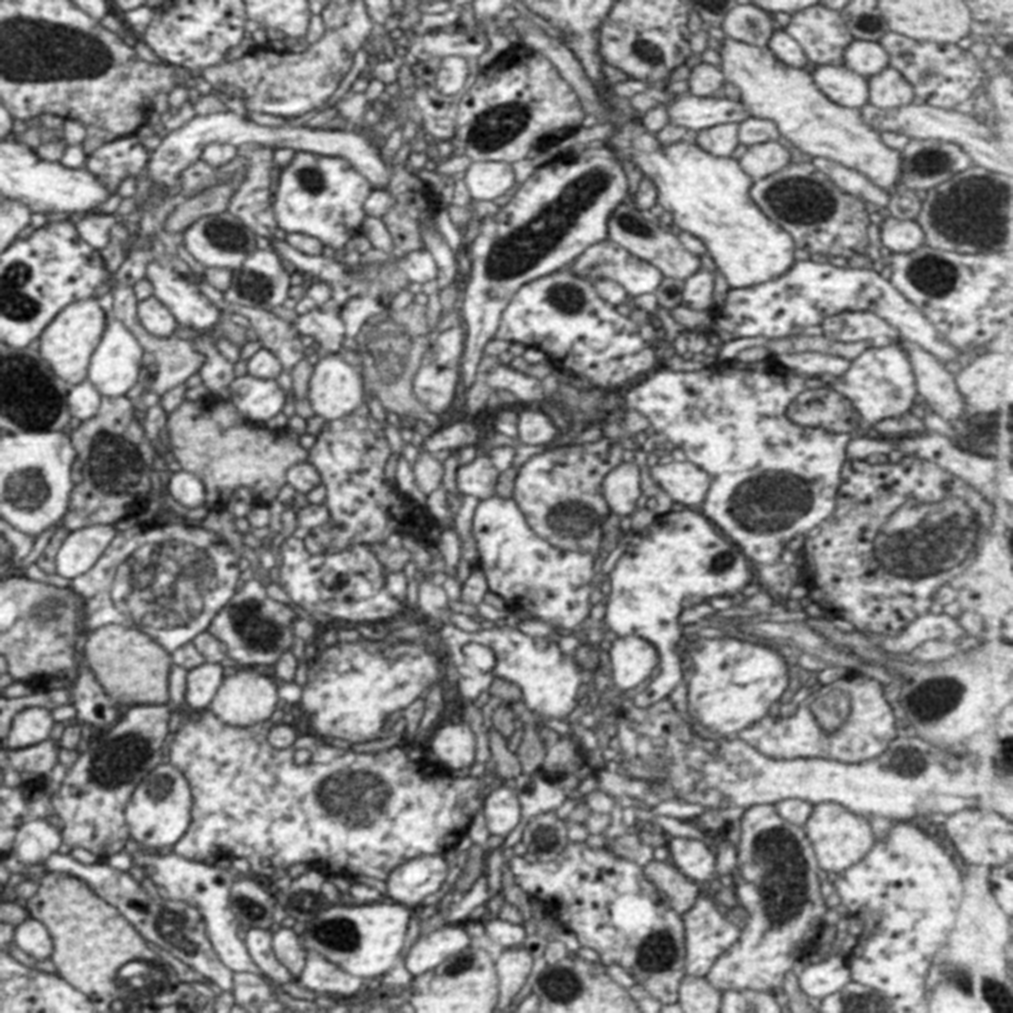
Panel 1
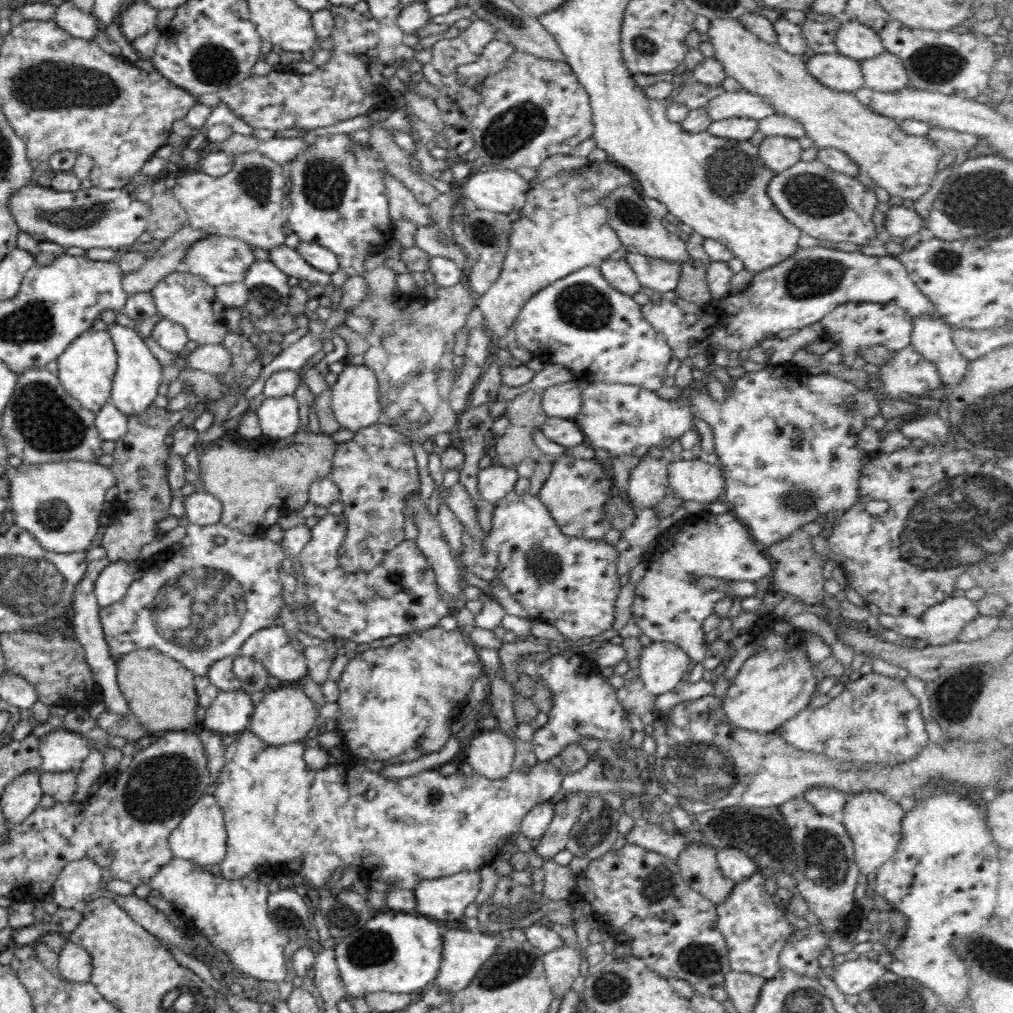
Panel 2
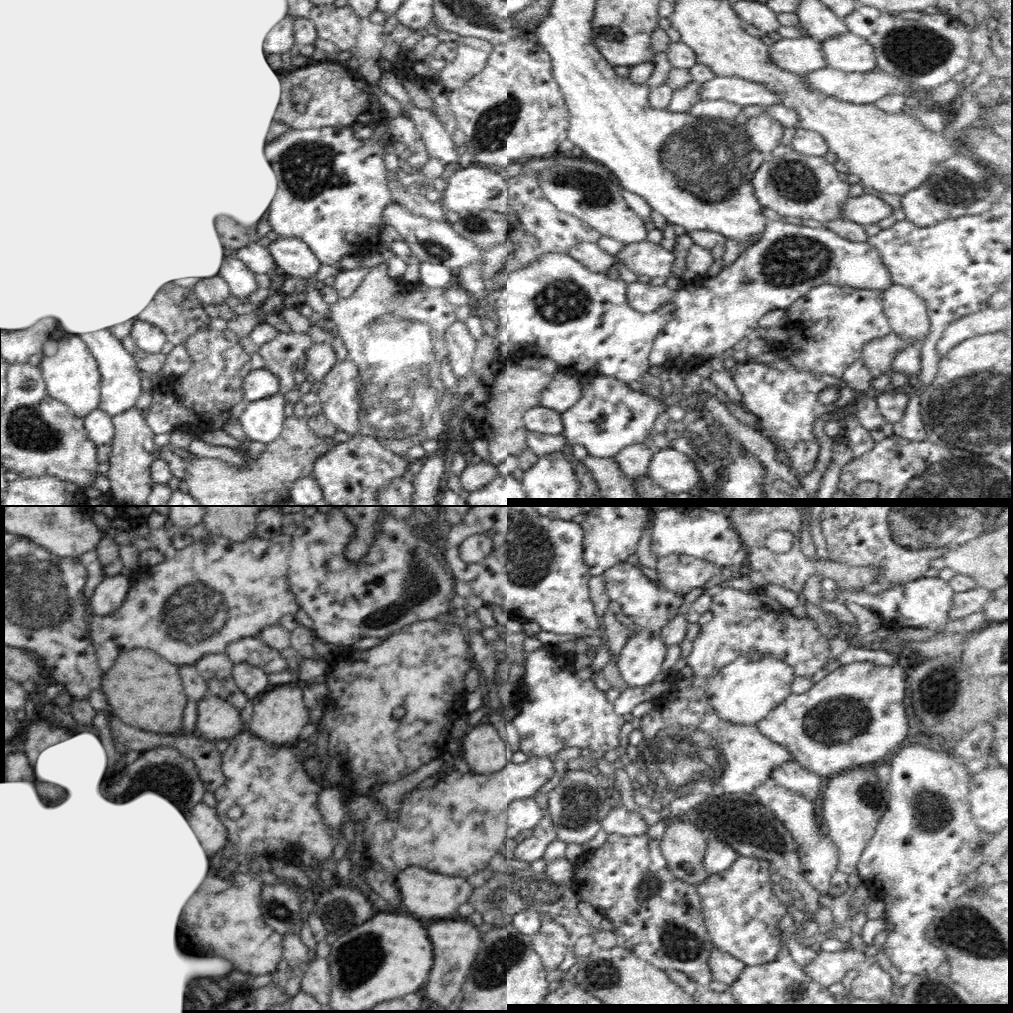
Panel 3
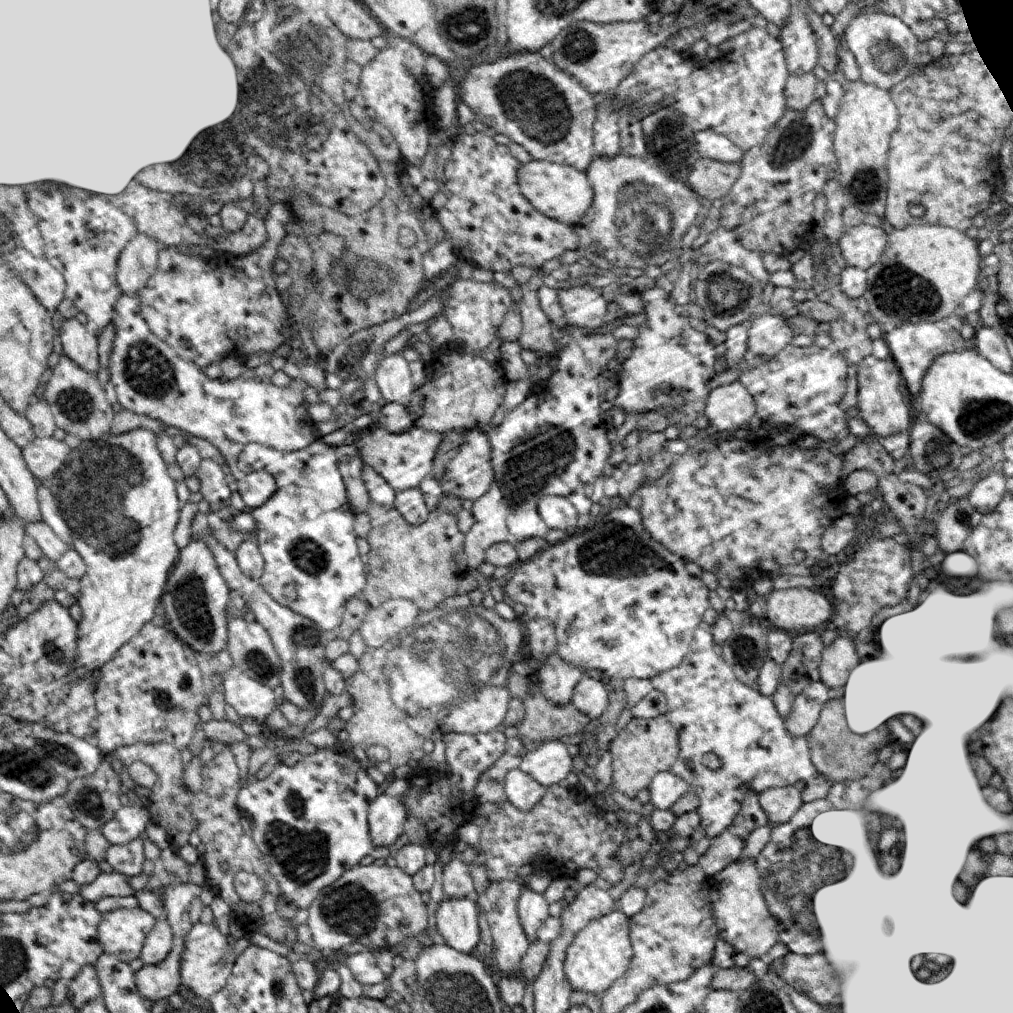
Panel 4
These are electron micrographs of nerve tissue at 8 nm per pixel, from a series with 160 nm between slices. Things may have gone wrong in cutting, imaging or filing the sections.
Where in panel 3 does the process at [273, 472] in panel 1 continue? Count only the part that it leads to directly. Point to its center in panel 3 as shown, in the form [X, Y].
[227, 496]

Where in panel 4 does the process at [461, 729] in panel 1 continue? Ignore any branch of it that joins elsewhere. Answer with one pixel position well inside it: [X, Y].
[729, 406]

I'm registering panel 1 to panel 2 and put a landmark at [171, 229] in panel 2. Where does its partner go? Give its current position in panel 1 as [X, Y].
[152, 204]

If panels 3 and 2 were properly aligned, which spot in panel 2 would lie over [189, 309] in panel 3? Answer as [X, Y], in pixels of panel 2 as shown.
[201, 302]

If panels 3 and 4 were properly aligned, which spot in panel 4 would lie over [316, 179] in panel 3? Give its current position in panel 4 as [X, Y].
[311, 827]

